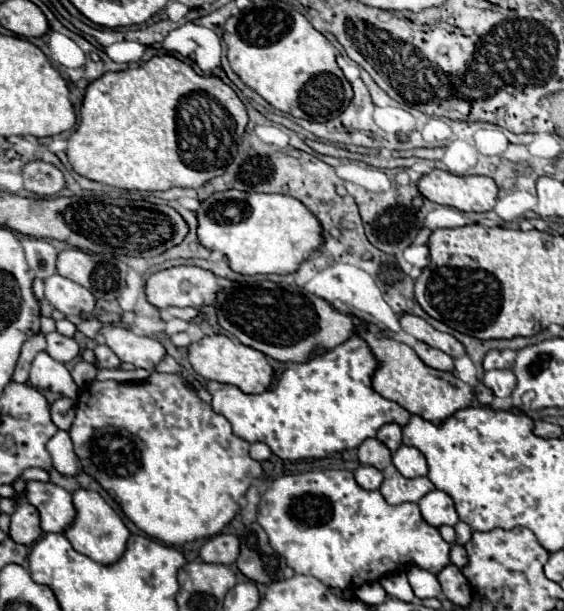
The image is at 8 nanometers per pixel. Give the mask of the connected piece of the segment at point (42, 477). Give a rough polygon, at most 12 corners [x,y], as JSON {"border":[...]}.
{"border":[[28,468],[20,474],[24,482],[46,482],[48,472]]}

